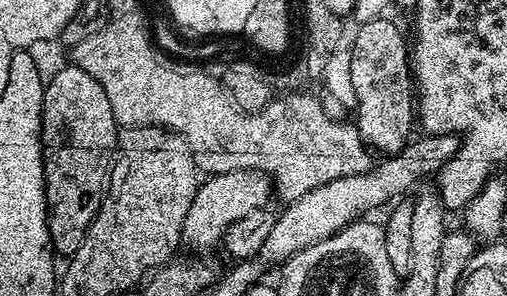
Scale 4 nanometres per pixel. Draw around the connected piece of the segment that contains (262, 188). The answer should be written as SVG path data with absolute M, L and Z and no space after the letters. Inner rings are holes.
M238 169L237 171L225 171L224 173L217 173L211 176L208 176L206 180L200 184L199 188L195 190L195 194L193 195L193 203L189 203L189 215L185 215L185 223L183 224L183 235L182 240L184 242L187 241L189 244L192 245L195 249L207 249L210 247L210 245L215 245L224 240L227 235L227 228L229 228L233 223L237 223L237 219L245 219L249 215L253 215L253 211L257 211L258 209L267 209L269 203L267 203L267 200L272 200L273 197L273 186L271 184L270 177L266 175L261 175L259 170L257 169Z

